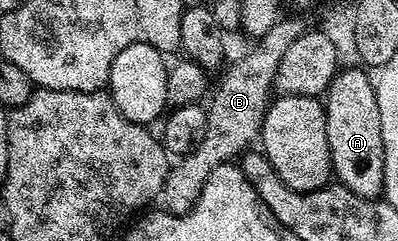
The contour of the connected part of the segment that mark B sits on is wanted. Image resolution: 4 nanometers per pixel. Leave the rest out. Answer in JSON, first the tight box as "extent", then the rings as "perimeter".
{"extent":[160,17,308,212],"perimeter":[[[290,17],[287,21],[286,18],[279,19],[272,31],[264,31],[264,35],[253,42],[254,49],[248,50],[243,57],[236,58],[230,66],[227,64],[221,70],[222,78],[215,89],[213,86],[208,97],[210,105],[205,106],[204,139],[200,139],[198,146],[181,158],[166,177],[160,194],[160,201],[166,204],[163,205],[165,212],[188,212],[196,203],[196,199],[200,199],[200,191],[204,191],[208,175],[212,175],[216,167],[233,162],[259,140],[262,120],[266,110],[270,108],[280,59],[284,51],[288,51],[288,47],[292,47],[292,43],[296,43],[296,39],[300,39],[300,35],[307,31],[308,25],[302,17]]]}

